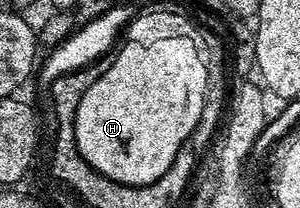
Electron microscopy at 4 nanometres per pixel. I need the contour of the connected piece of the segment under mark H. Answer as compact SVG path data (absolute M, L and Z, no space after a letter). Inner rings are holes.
M161 42L154 46L148 44L129 46L124 43L117 51L117 62L113 62L113 66L107 68L105 74L101 78L97 78L97 82L93 86L89 86L85 98L81 98L81 106L75 115L75 141L79 147L81 158L85 158L85 162L89 162L89 166L93 170L97 170L105 178L117 181L118 184L128 184L136 188L145 186L151 180L161 178L161 174L165 174L167 165L173 162L177 150L185 147L185 142L190 141L192 137L192 132L198 124L200 108L205 102L206 86L206 70L197 60L195 46L188 46L185 42Z

